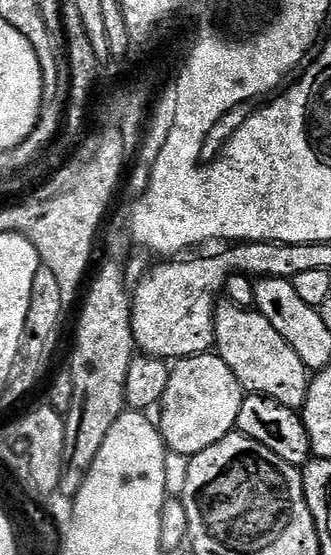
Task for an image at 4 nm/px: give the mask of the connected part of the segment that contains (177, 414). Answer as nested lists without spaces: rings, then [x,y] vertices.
[[[187,356],[184,360],[176,361],[159,405],[159,427],[166,449],[192,458],[207,450],[207,446],[215,446],[215,442],[236,429],[239,406],[245,397],[241,383],[221,356]]]

